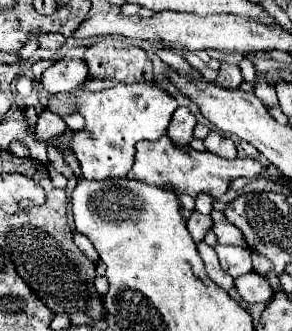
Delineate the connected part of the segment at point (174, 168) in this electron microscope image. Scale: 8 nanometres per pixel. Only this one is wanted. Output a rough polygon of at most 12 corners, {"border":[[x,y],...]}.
{"border":[[139,142],[127,178],[179,194],[223,196],[235,178],[265,176],[255,158],[225,160]]}

